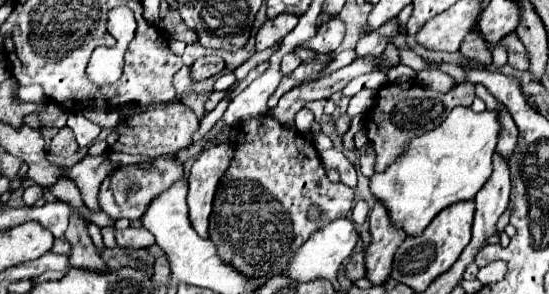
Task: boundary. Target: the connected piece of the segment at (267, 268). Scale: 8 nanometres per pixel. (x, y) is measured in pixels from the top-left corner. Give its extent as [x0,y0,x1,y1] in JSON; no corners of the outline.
[209,114,353,278]

